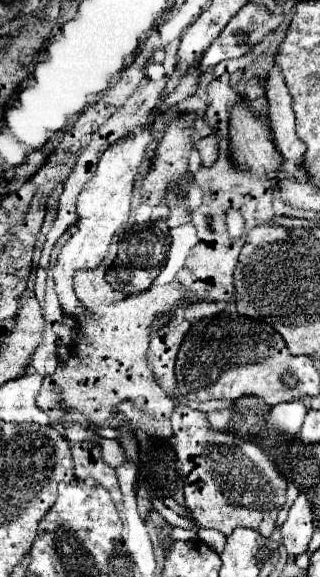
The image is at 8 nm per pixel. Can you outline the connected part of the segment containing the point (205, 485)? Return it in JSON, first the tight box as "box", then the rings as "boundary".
{"box":[173,405,287,537],"boundary":[[[177,405],[173,415],[175,453],[181,463],[185,505],[197,527],[217,529],[229,535],[237,527],[249,527],[271,537],[277,515],[287,501],[287,481],[279,475],[265,453],[249,441],[209,427],[203,411]]]}

